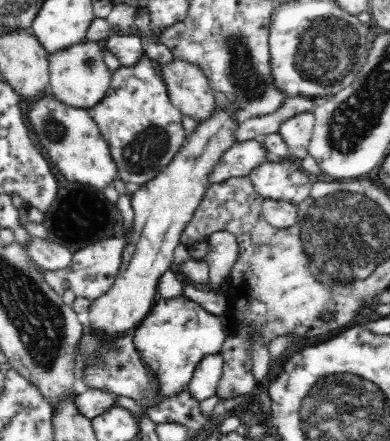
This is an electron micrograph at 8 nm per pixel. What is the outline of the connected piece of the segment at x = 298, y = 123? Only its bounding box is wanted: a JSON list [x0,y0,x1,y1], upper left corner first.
[279,112,315,161]

